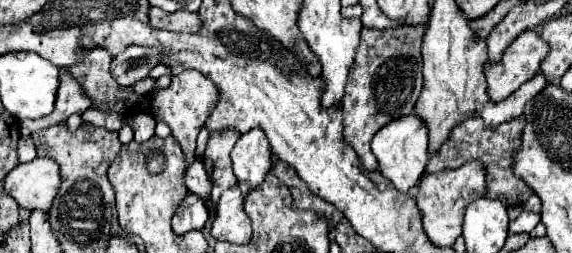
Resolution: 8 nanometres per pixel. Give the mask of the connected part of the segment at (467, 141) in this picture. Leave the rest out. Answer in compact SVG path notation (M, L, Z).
M468 118L452 130L442 150L430 156L426 172L452 170L452 168L460 168L462 164L470 160L480 160L484 166L488 166L488 194L486 196L492 200L500 200L506 208L520 206L532 196L532 190L526 184L522 184L522 180L514 176L512 172L512 164L514 164L512 154L518 148L518 138L522 134L522 128L524 128L524 118L508 120L496 128L486 128L480 118Z

